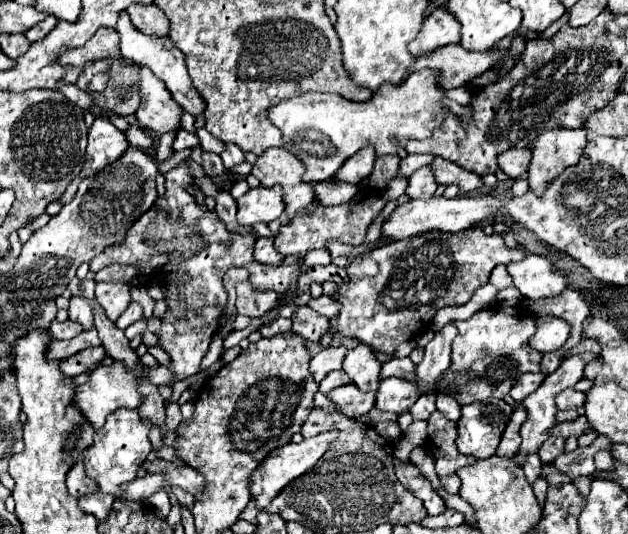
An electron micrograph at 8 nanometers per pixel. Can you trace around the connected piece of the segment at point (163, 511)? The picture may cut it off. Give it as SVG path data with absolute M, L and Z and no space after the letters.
M156 491L156 495L152 495L152 497L148 499L148 503L150 503L150 507L154 509L156 515L160 515L160 517L168 517L172 505L170 505L170 499L168 499L166 491Z

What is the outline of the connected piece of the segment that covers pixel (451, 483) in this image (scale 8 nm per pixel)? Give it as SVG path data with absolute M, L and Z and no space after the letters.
M434 411L430 415L430 419L428 419L430 451L436 459L436 475L448 493L458 493L460 479L458 479L456 471L460 467L476 463L474 457L462 455L458 451L455 443L457 435L457 424L450 423L440 411Z

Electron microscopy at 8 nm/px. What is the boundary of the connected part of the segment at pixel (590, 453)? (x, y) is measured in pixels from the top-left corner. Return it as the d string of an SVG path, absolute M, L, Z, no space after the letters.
M598 435L598 439L590 445L590 447L578 447L572 453L562 453L554 465L564 471L564 475L568 475L570 479L576 479L580 475L592 475L596 471L594 467L594 455L600 449L610 449L612 443L610 439L606 439L604 435Z

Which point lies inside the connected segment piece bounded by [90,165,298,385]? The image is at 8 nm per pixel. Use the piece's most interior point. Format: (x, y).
(186, 245)

